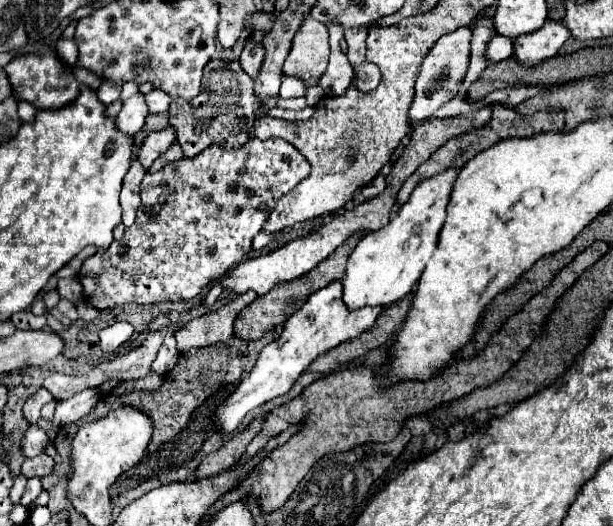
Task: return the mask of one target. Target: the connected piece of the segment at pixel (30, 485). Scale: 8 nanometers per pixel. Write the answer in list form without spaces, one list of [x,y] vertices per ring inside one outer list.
[[[33,477],[33,479],[29,479],[27,481],[27,489],[25,489],[25,493],[23,493],[23,497],[21,497],[21,505],[23,507],[31,507],[31,503],[39,497],[39,493],[43,491],[43,487],[41,487],[41,479],[37,479],[37,477]]]

